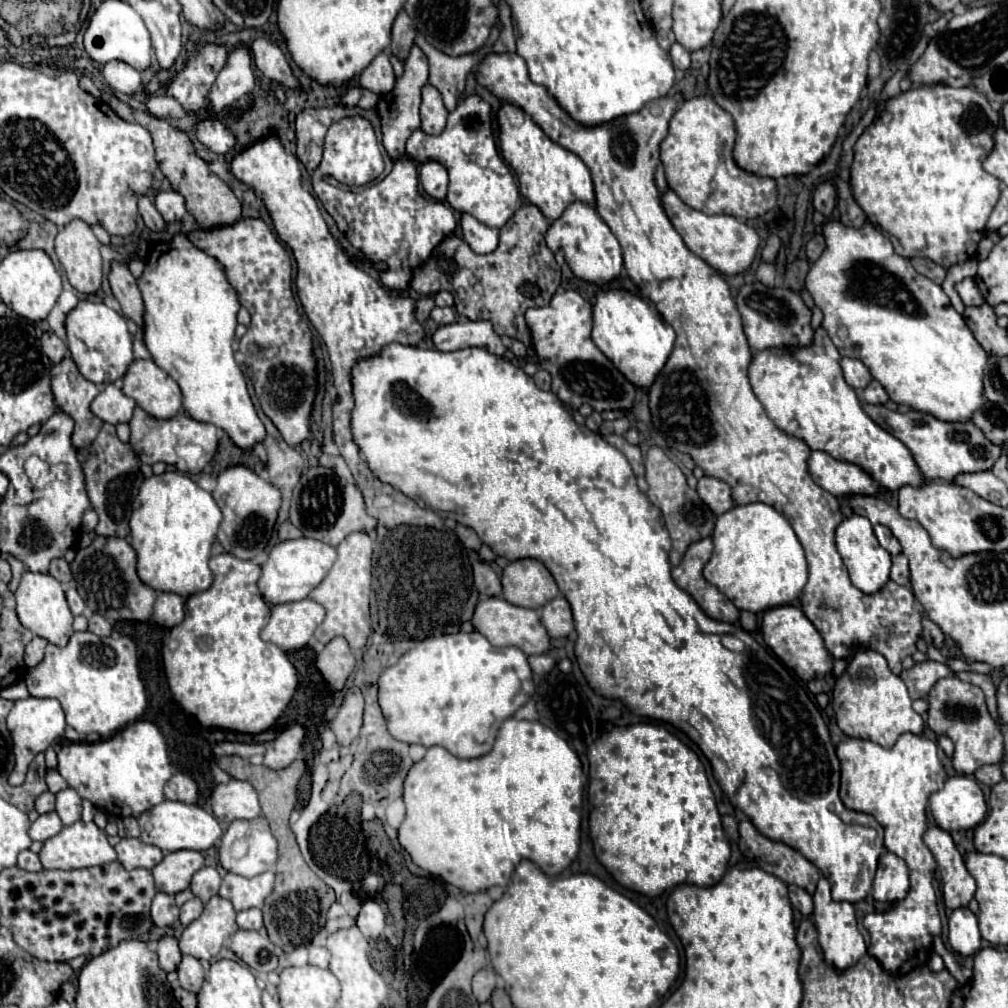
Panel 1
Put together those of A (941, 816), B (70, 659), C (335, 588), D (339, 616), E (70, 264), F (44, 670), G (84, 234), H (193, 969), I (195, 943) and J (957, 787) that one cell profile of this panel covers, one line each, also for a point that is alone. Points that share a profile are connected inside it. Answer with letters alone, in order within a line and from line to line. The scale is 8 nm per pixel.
A J
B F
C D
E G
H
I

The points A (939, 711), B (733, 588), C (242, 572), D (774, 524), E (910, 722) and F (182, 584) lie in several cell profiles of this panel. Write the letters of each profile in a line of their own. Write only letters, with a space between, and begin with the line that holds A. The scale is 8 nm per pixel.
A
B D
C
E
F

